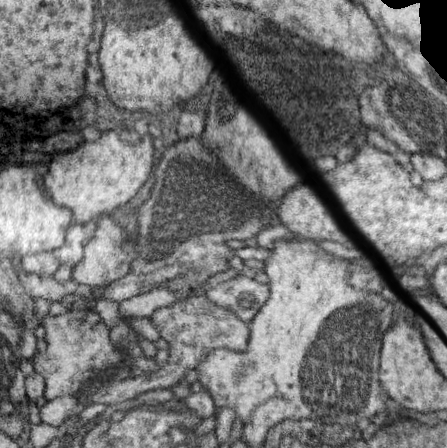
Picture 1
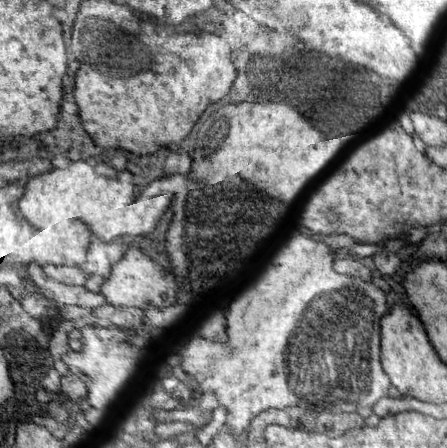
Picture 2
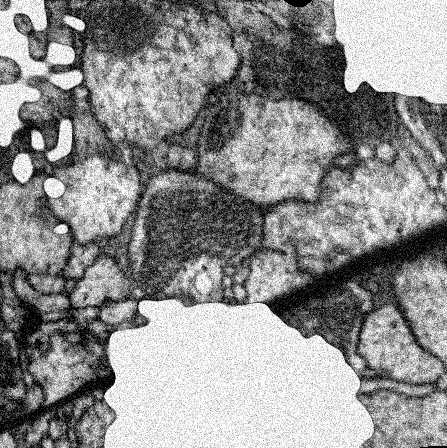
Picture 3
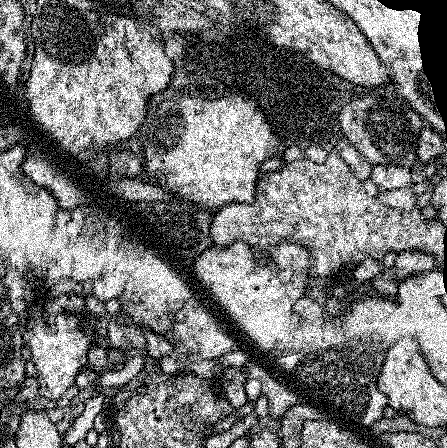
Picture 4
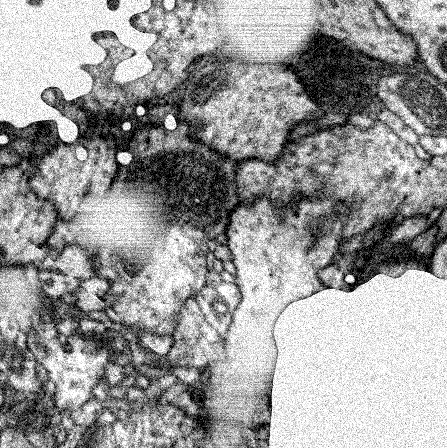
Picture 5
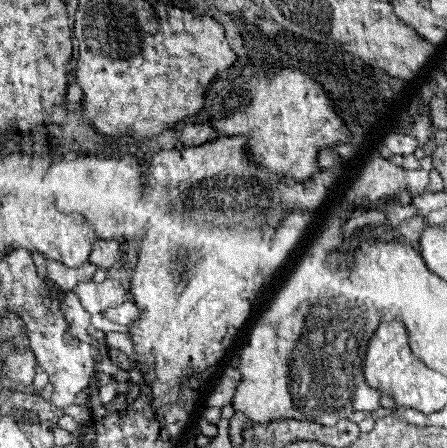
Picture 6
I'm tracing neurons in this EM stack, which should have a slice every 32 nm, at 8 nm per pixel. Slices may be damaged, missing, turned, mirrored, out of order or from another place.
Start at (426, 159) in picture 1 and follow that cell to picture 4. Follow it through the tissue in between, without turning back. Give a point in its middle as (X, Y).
(386, 177)

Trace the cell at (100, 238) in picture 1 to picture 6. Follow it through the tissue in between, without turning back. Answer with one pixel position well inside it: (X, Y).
(96, 299)

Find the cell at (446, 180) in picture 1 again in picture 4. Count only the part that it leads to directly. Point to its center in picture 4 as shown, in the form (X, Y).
(403, 199)

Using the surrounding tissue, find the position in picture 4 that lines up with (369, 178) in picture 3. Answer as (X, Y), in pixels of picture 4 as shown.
(297, 176)

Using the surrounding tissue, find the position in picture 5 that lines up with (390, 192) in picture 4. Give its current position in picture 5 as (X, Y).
(438, 155)

